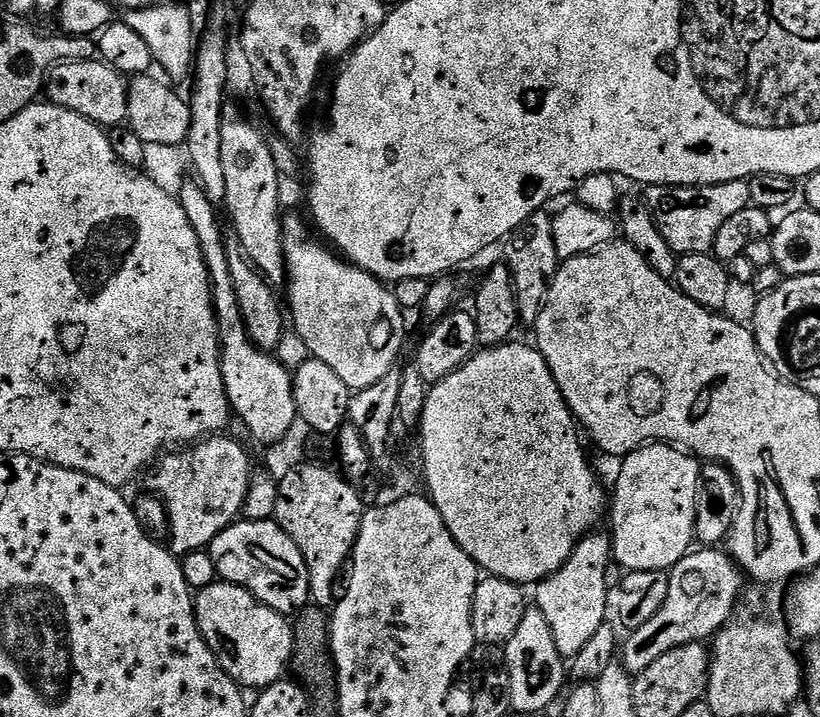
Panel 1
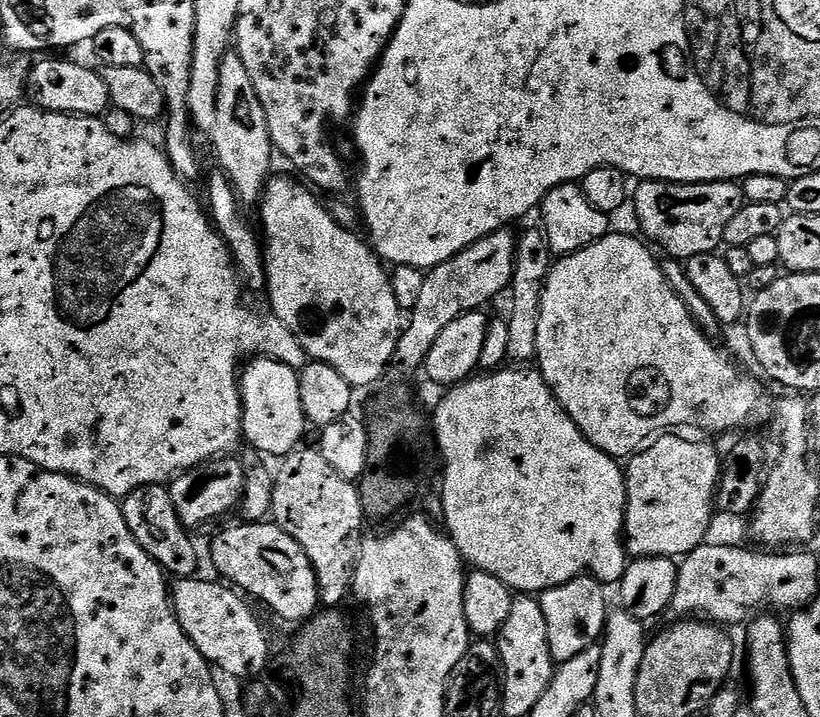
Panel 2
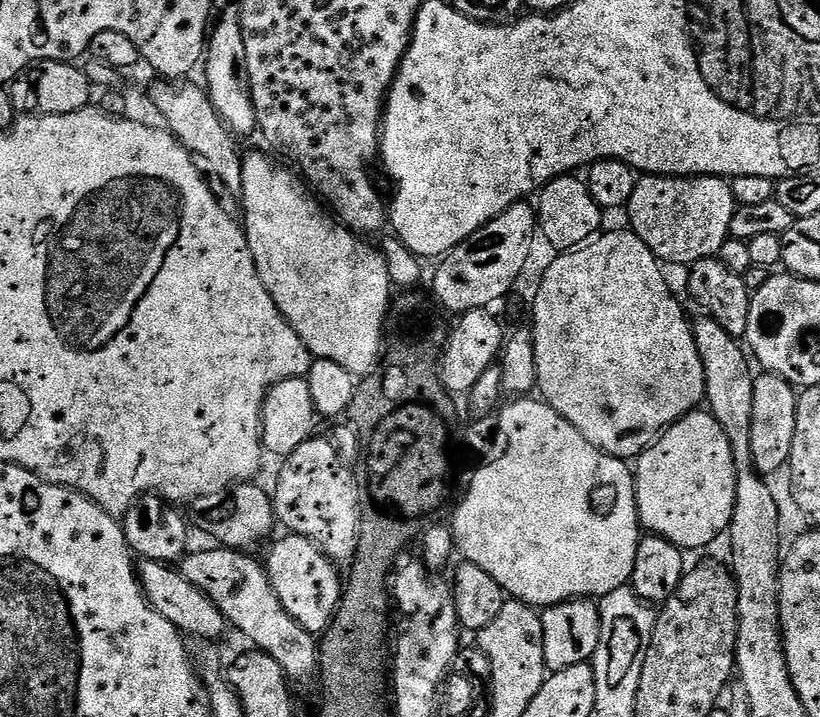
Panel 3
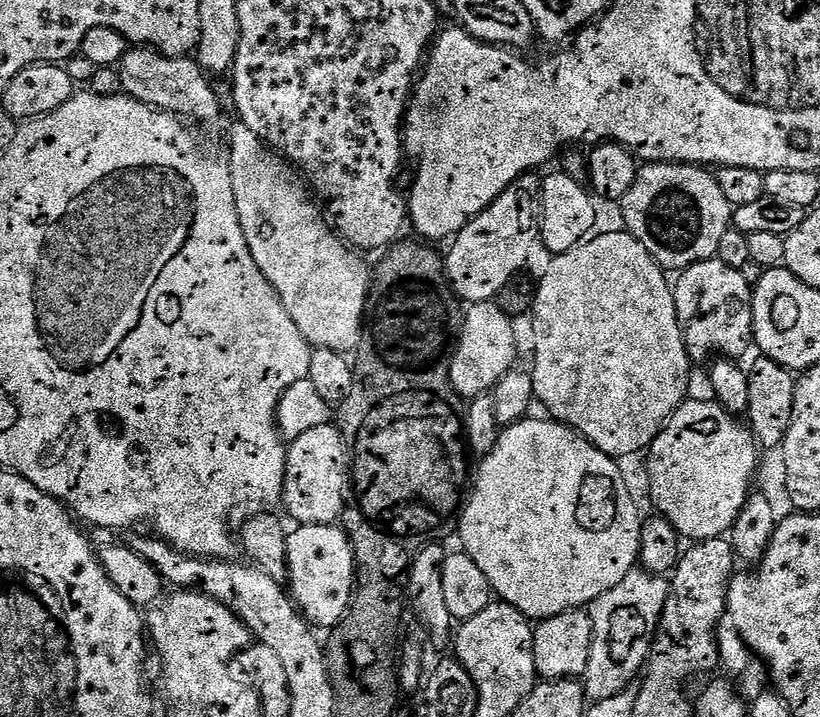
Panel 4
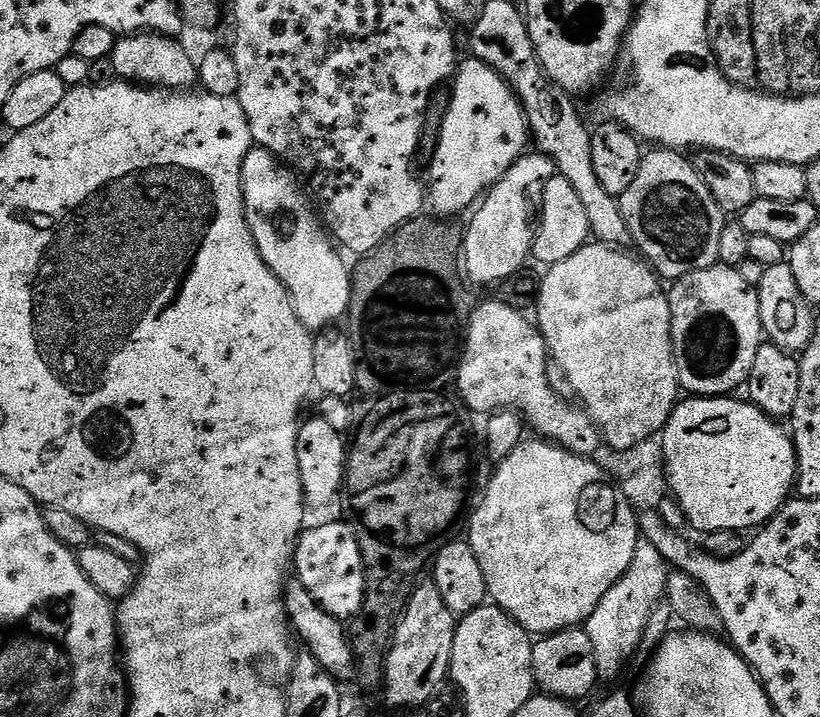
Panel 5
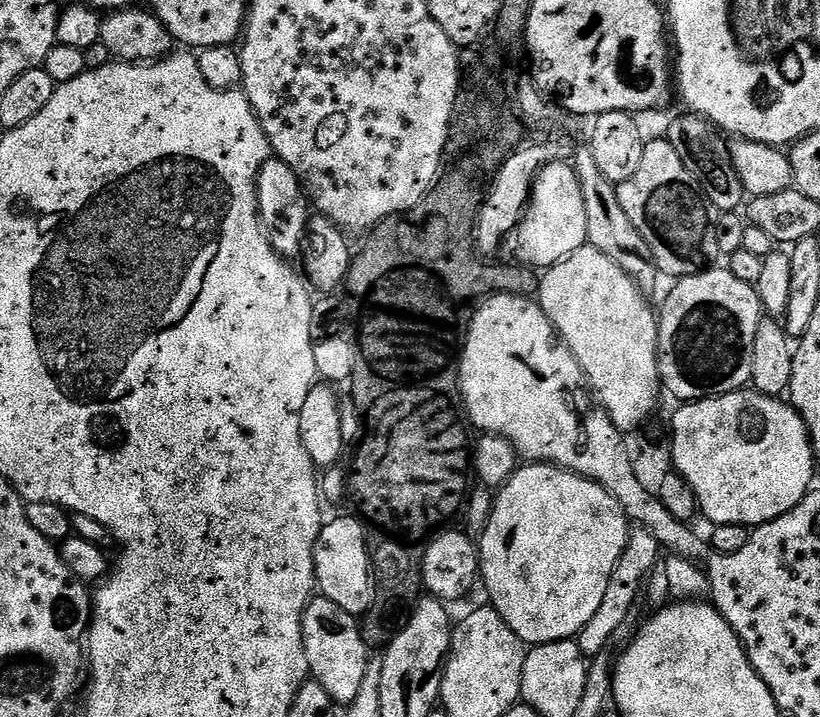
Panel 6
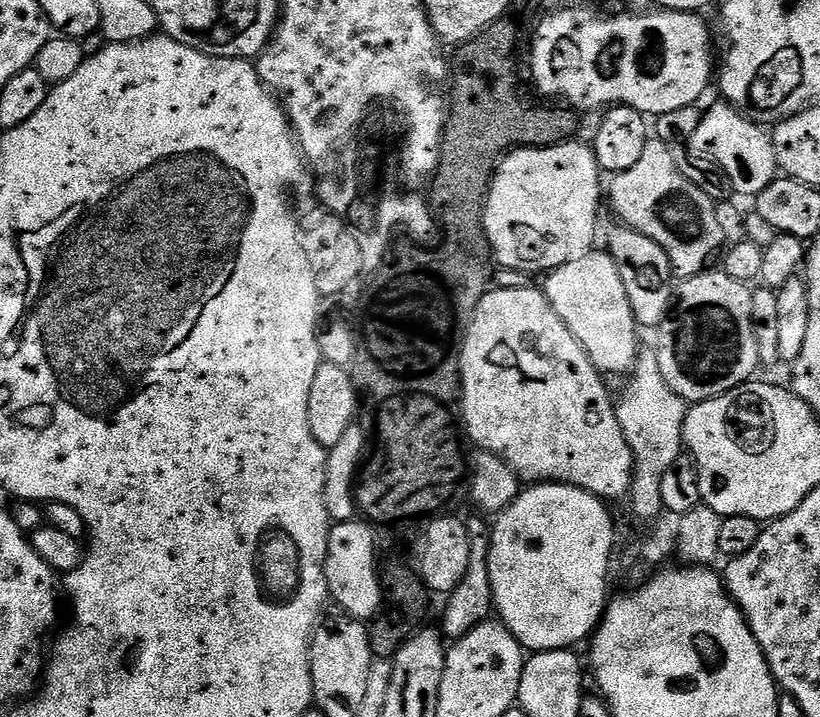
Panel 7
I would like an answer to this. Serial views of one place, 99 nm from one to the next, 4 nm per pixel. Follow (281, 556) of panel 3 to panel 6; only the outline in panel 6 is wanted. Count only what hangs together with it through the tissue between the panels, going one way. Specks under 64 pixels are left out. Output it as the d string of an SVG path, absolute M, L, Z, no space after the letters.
M355 515L352 516L340 516L329 524L327 521L320 529L318 542L312 553L319 595L337 603L350 615L360 618L374 604L374 573L372 560L368 556L370 540L364 537L365 525Z

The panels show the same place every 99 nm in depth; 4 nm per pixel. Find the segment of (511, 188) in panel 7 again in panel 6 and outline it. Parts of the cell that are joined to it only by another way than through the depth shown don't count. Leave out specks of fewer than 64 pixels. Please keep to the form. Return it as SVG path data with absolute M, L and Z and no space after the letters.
M571 163L548 164L533 182L527 211L511 237L515 259L535 270L547 270L588 244L586 206L582 206L582 186Z

